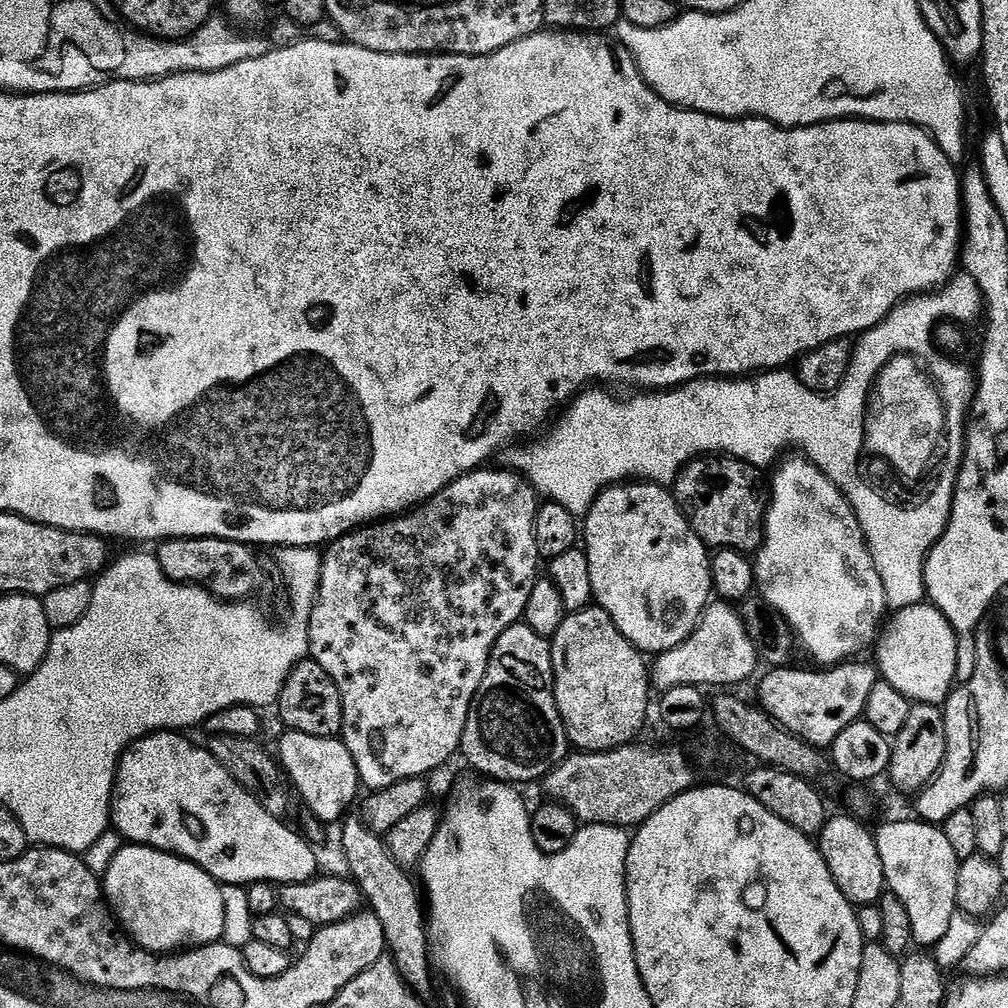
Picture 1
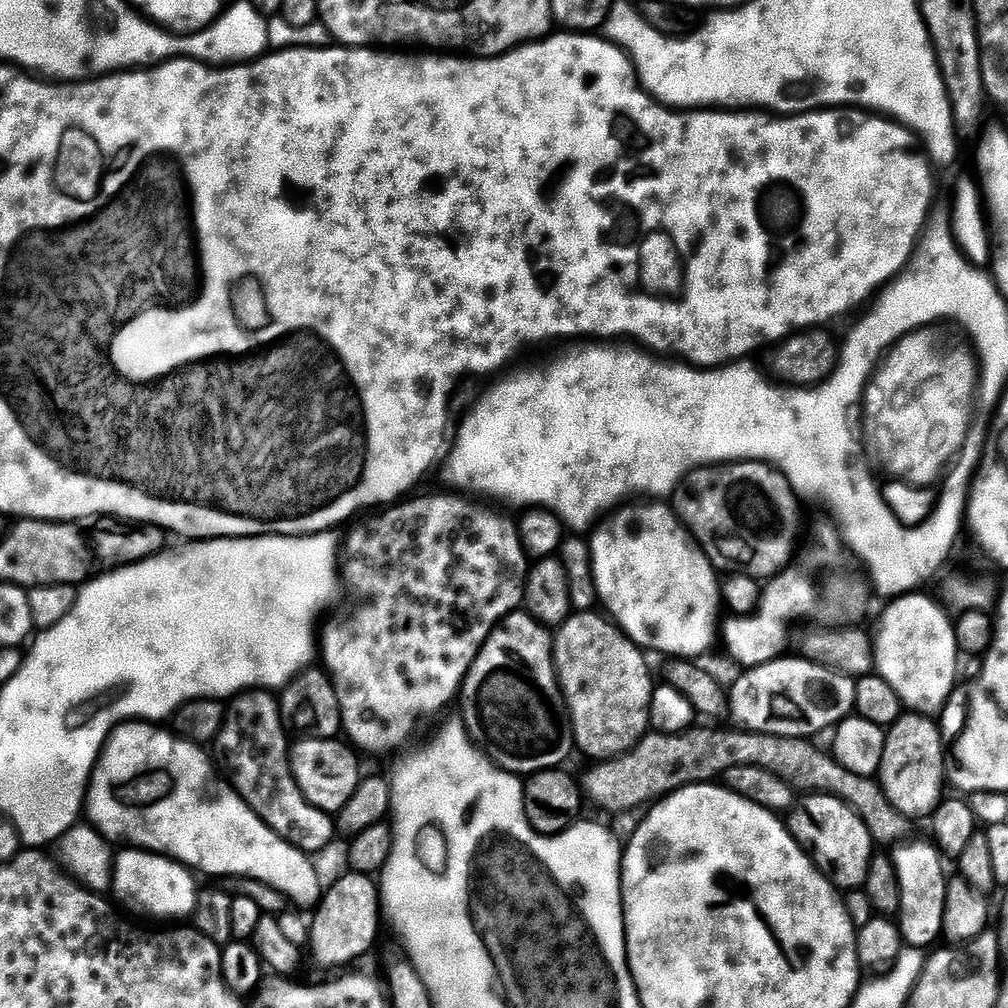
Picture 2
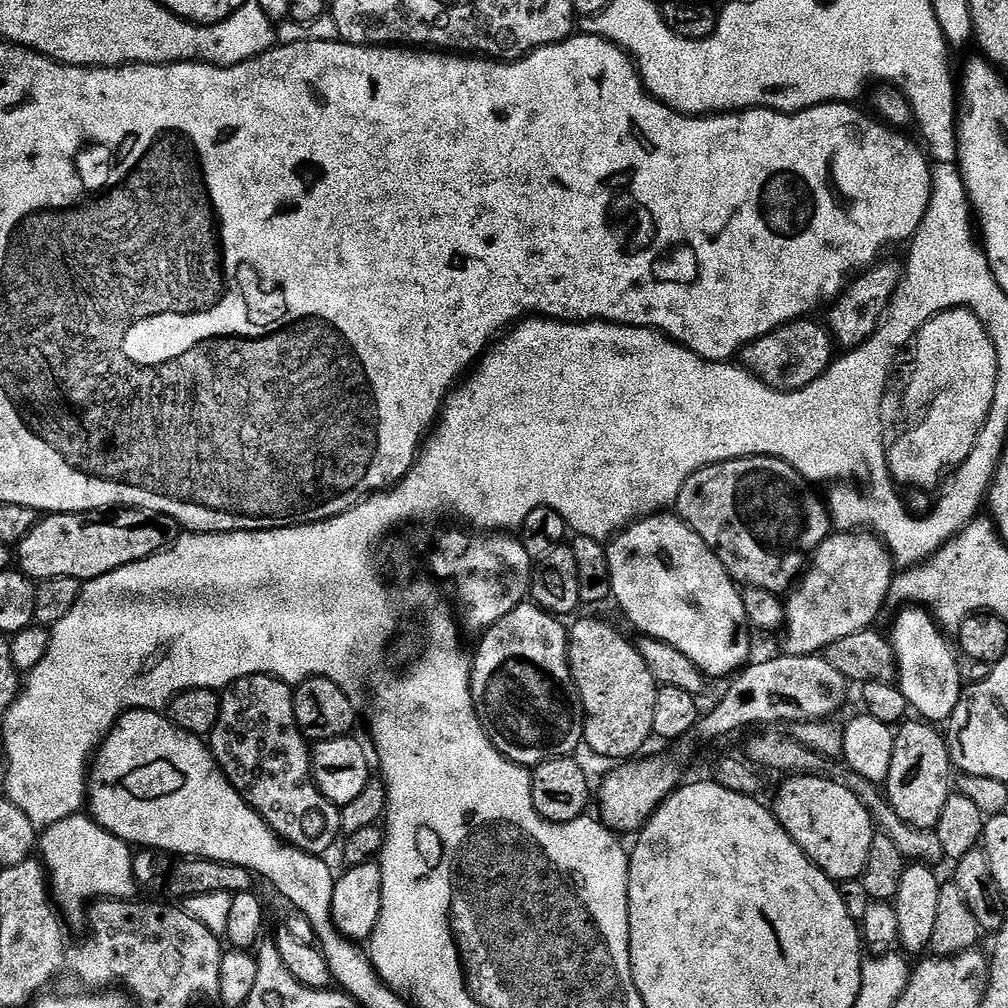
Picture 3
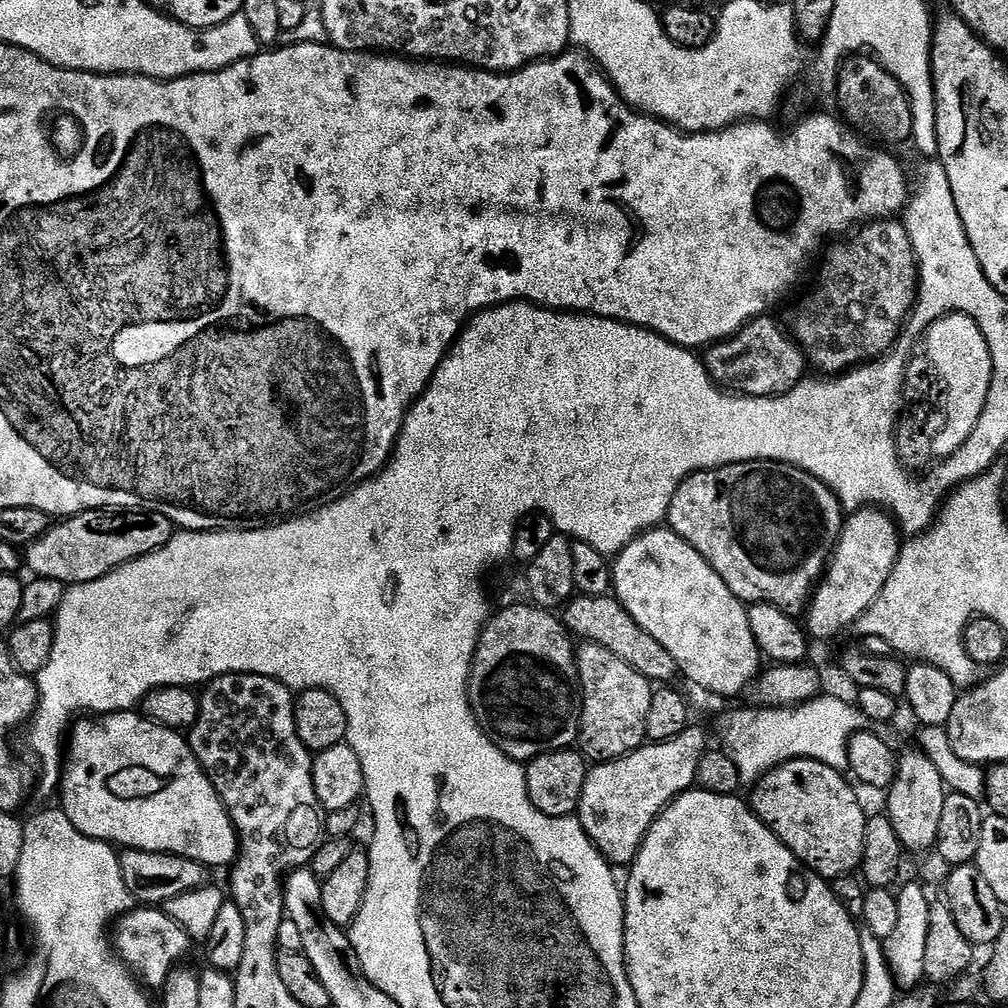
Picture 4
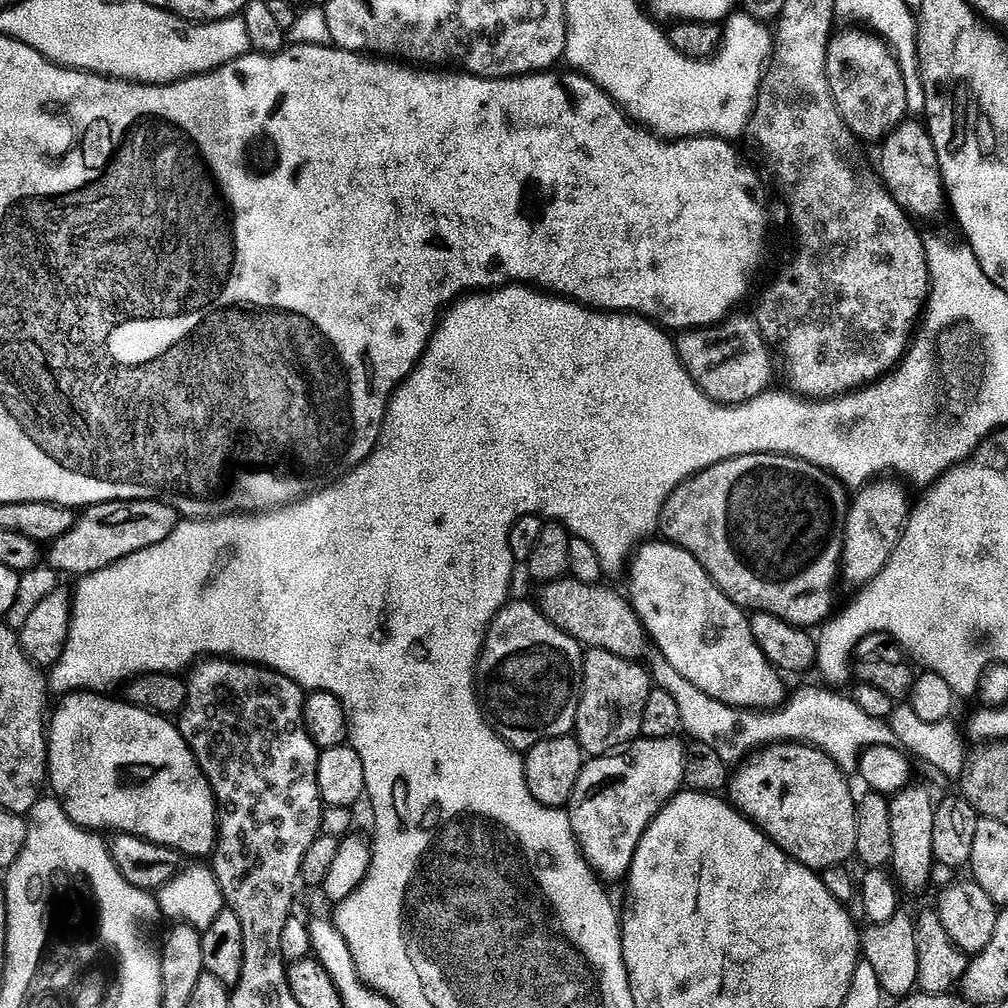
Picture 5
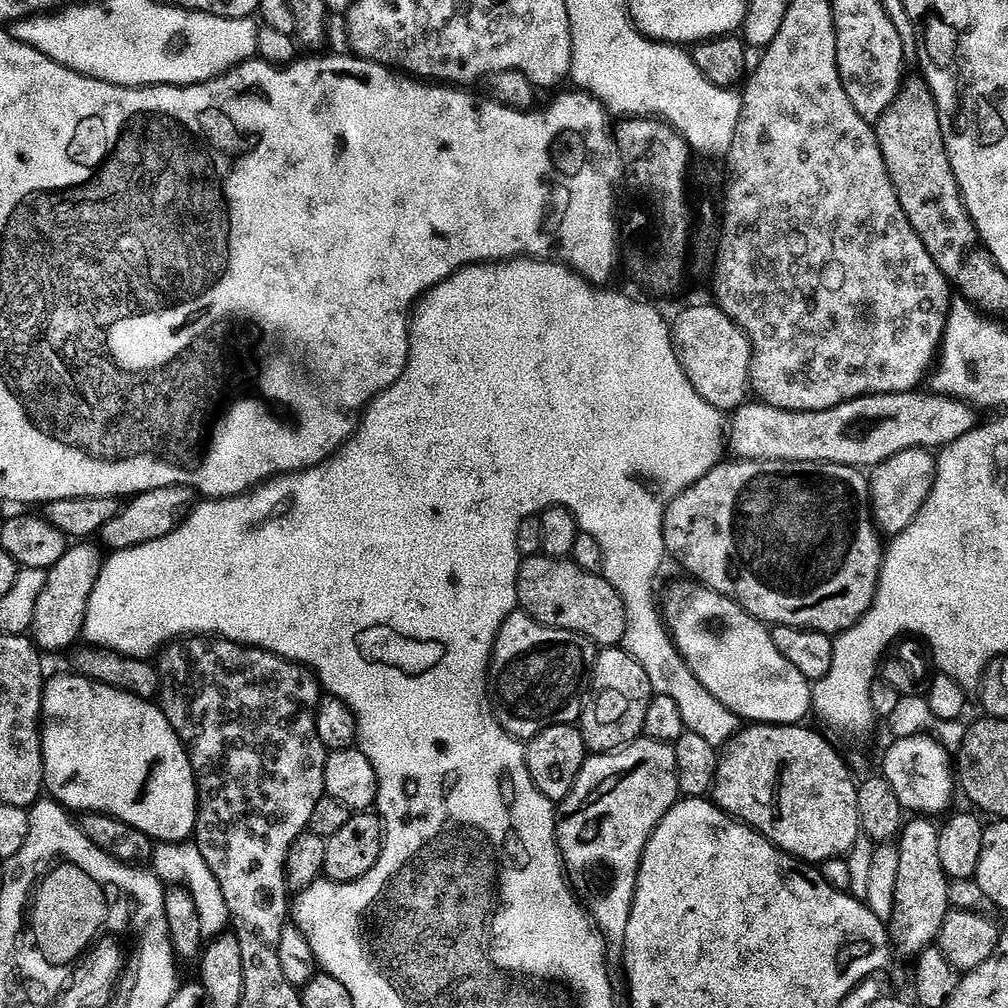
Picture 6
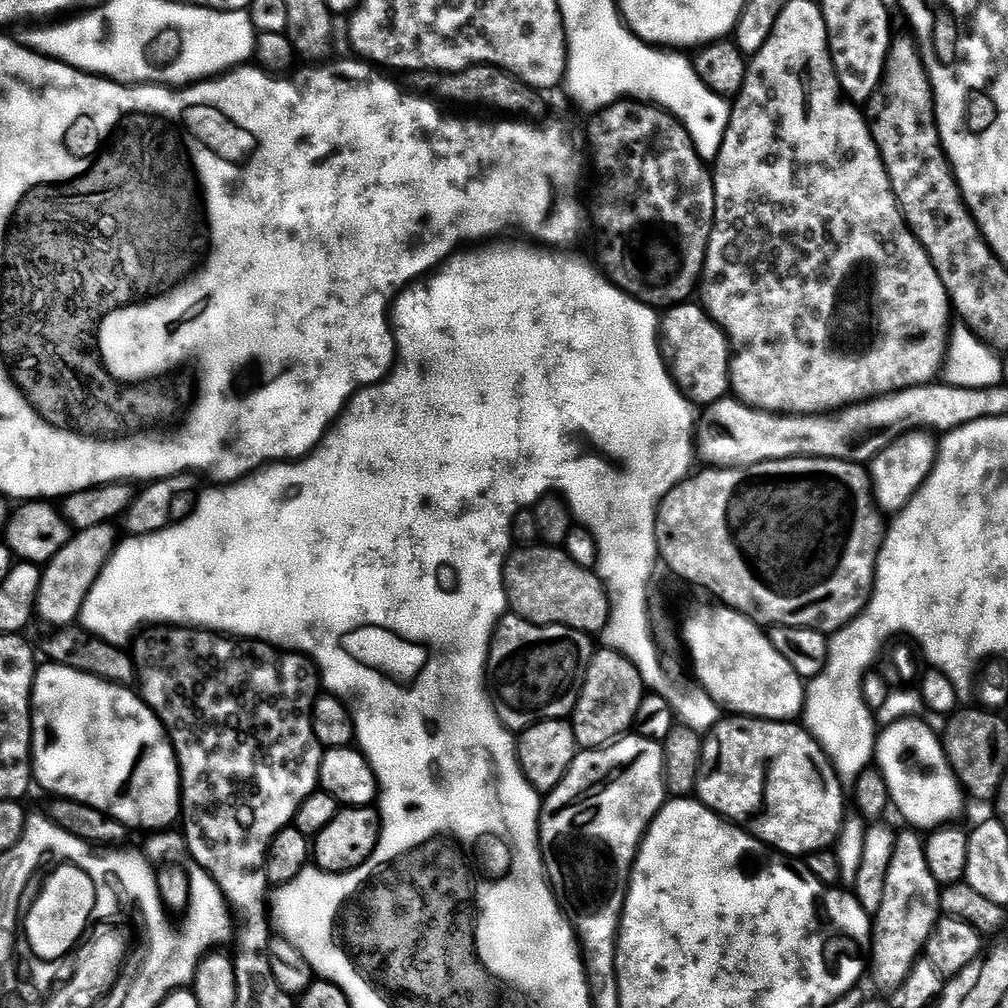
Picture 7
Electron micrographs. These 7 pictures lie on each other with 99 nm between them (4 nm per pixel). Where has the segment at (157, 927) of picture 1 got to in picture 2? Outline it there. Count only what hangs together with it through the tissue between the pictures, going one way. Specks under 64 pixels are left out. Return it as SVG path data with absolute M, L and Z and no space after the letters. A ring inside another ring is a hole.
M124 850L115 857L112 870L111 891L132 912L153 916L156 920L180 922L183 916L191 917L201 902L201 893L196 890L197 877L185 865L157 856L155 852Z

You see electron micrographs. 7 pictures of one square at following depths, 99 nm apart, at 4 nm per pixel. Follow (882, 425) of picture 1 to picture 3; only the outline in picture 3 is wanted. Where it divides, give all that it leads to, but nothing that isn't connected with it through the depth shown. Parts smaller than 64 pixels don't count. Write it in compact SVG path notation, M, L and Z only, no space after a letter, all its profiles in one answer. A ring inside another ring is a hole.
M948 308L925 320L916 332L911 345L912 369L897 392L889 391L881 406L880 423L883 424L885 462L888 473L897 485L928 484L940 476L940 468L956 464L968 447L974 446L984 425L984 419L994 398L998 360L995 352L986 350L984 324L969 308Z

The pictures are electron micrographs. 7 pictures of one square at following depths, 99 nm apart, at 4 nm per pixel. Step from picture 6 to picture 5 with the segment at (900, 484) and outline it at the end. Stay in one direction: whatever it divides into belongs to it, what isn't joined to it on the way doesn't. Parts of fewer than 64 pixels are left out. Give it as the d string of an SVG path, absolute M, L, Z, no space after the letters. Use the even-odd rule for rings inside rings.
M873 479L855 493L848 510L848 523L844 525L842 570L850 579L857 580L860 586L867 585L884 569L904 534L904 526L910 515L907 490L899 484L899 479L886 479Z

